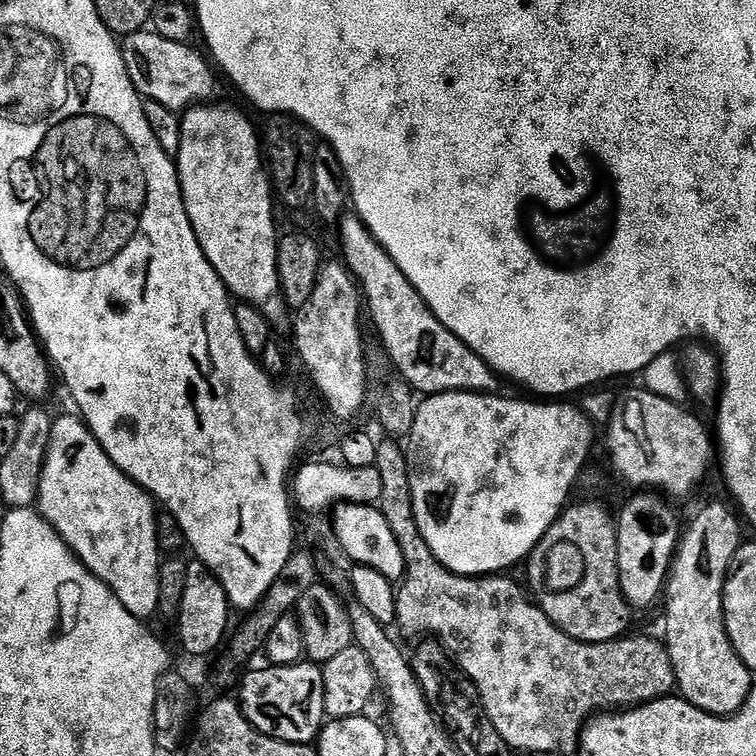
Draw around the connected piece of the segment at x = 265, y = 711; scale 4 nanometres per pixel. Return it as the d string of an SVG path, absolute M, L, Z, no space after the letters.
M311 662L263 667L239 681L238 703L245 718L262 735L272 739L309 746L315 745L320 730L326 723L323 667Z

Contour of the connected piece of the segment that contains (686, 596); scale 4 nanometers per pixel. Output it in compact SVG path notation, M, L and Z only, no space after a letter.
M678 548L666 583L667 589L671 592L670 594L668 592L662 600L662 603L664 602L662 643L668 650L672 670L676 675L676 688L679 695L696 708L701 708L703 712L709 712L715 716L732 716L743 706L748 693L754 688L752 684L754 674L742 662L742 658L738 658L726 630L724 583L727 572L728 556L724 556L724 560L708 560L708 564L704 564L704 556L700 556L700 560L692 556L692 548Z

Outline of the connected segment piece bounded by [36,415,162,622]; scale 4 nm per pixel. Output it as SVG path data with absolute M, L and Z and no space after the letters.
M75 415L72 416L64 416L60 420L55 419L51 425L51 433L44 448L44 459L38 479L37 511L56 529L61 539L63 539L76 554L80 563L84 564L85 567L91 570L93 574L100 577L100 579L111 588L114 595L122 602L122 606L126 606L126 610L129 614L136 617L136 619L141 622L148 622L148 619L150 619L152 615L157 615L160 607L160 566L162 561L160 550L162 551L162 544L158 539L158 529L156 530L157 505L154 503L152 496L137 485L131 477L126 476L118 465L107 456L84 422L79 417Z

